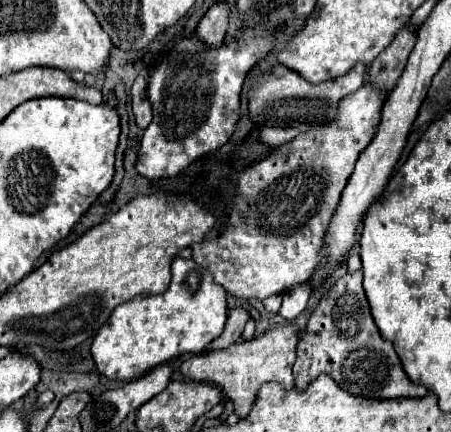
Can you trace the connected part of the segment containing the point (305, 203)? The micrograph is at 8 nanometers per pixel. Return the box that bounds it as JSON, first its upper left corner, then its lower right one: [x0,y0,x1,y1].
[191,83,385,299]

